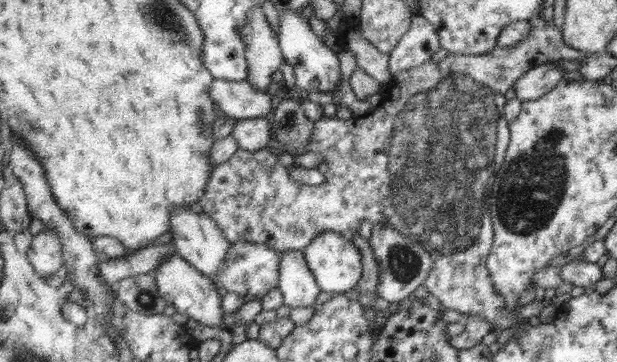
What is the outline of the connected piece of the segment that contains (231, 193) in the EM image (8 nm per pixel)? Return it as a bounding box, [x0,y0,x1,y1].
[199,16,590,332]

